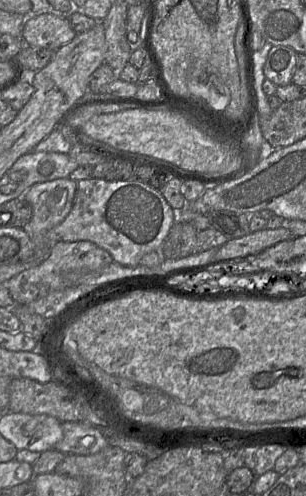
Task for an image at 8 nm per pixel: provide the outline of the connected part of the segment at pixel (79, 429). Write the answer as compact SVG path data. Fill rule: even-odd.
M68 421L61 423L63 437L54 449L64 454L92 455L109 446L106 438L94 428L98 426L84 426Z

